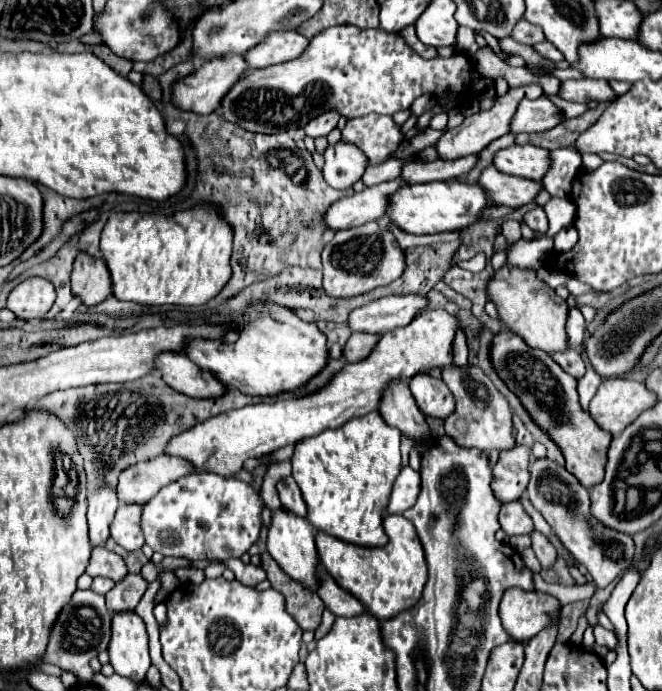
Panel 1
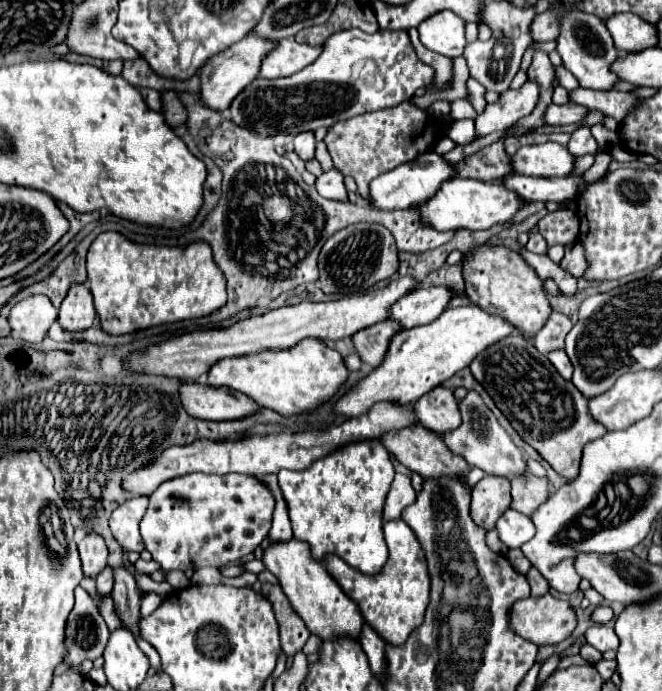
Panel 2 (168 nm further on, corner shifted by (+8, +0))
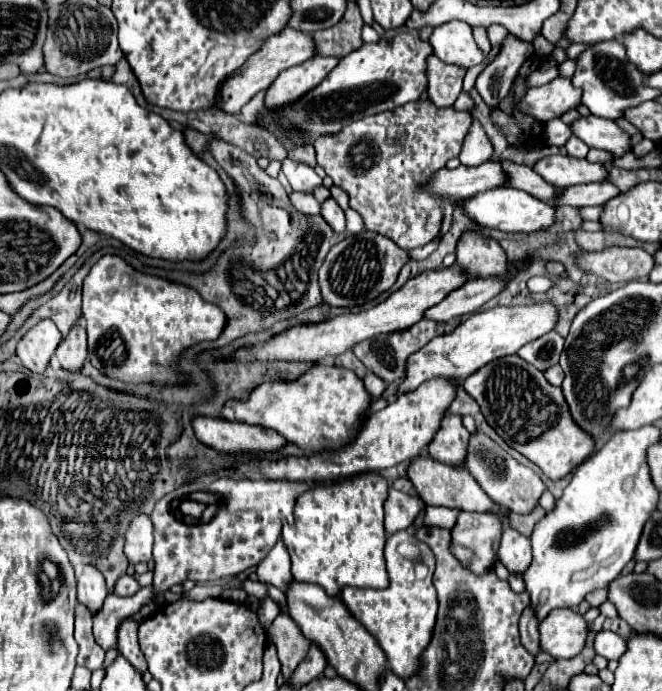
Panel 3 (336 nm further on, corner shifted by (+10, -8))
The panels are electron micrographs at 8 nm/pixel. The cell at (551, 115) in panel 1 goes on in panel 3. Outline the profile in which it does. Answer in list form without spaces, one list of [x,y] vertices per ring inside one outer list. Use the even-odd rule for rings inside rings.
[[[581,117],[571,125],[573,133],[583,139],[589,147],[603,149],[613,155],[613,159],[623,157],[631,151],[631,137],[621,131],[621,127],[615,121],[603,119],[603,117]]]

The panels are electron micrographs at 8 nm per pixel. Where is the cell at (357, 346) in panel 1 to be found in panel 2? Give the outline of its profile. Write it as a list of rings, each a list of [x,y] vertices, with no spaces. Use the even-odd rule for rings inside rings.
[[[381,321],[379,325],[371,325],[371,327],[355,333],[351,339],[353,339],[355,351],[361,357],[363,365],[377,367],[383,361],[383,355],[387,351],[391,337],[399,329],[401,327],[395,321]]]

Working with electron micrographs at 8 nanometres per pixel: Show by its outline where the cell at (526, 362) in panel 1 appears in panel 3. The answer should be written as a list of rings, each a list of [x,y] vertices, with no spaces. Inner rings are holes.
[[[501,357],[467,377],[465,391],[479,403],[487,423],[509,447],[533,461],[549,479],[563,479],[581,461],[585,461],[595,441],[581,431],[569,417],[569,407],[559,387],[547,383],[545,375],[521,357]]]

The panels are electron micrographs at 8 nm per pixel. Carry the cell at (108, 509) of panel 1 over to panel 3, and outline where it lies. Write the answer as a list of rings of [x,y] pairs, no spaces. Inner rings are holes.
[[[85,565],[77,581],[77,601],[85,605],[91,611],[91,615],[95,615],[103,607],[103,601],[107,595],[109,591],[103,575],[97,573],[93,565]]]

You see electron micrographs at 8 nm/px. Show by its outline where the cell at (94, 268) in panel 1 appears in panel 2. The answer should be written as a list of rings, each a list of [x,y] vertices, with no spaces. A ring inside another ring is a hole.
[[[85,283],[71,285],[67,297],[59,307],[59,323],[69,331],[77,331],[91,327],[95,323],[95,317],[97,313],[95,313],[93,297],[87,285]]]

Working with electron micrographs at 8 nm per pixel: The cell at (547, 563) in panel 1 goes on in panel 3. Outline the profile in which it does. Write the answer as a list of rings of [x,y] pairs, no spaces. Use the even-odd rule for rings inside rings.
[[[525,609],[519,621],[519,631],[521,631],[521,645],[535,657],[541,647],[539,647],[539,629],[537,629],[537,619],[533,615],[533,609]]]

